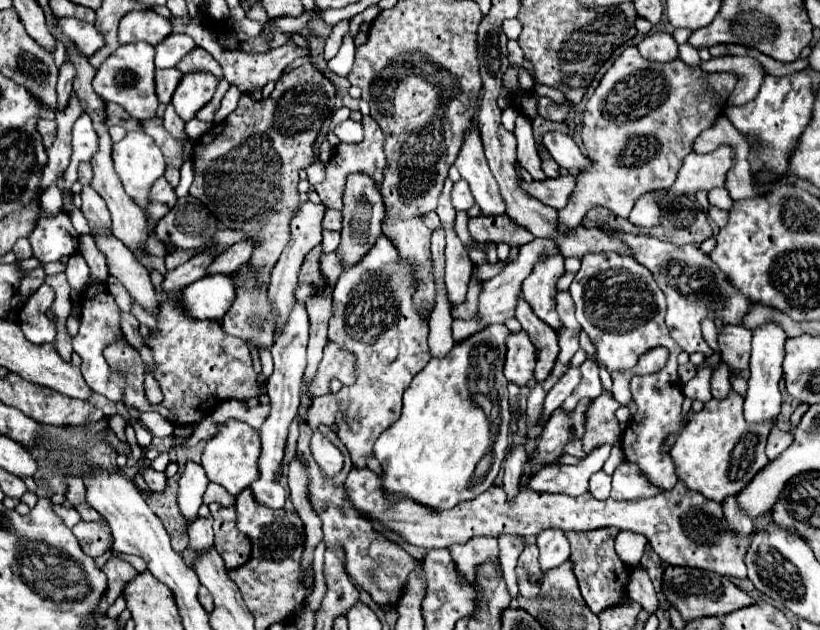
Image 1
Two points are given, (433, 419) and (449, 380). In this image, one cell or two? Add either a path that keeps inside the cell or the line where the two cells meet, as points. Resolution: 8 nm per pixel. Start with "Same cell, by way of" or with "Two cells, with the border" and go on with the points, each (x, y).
Same cell, by way of (446, 403)

